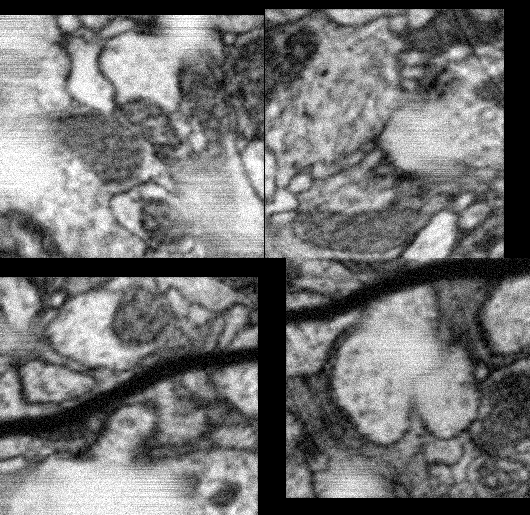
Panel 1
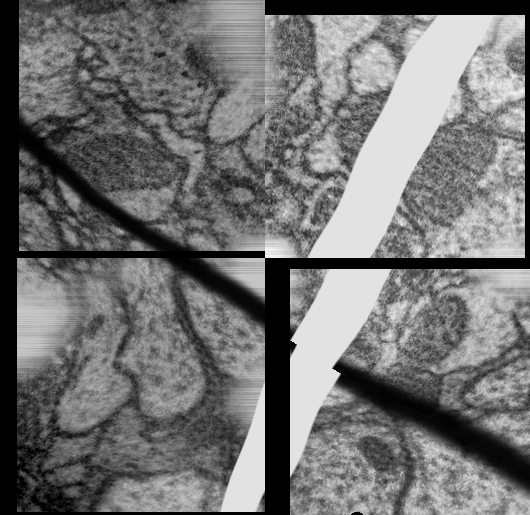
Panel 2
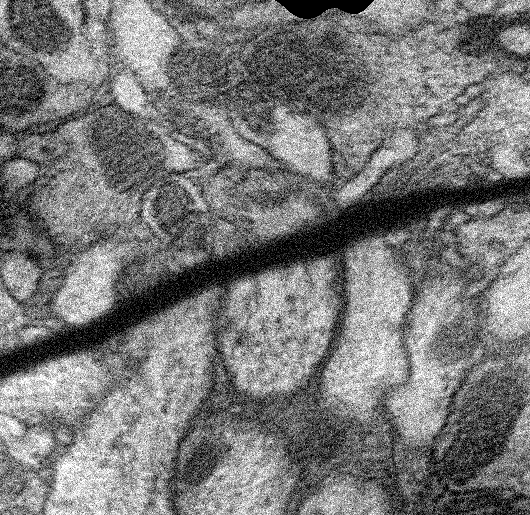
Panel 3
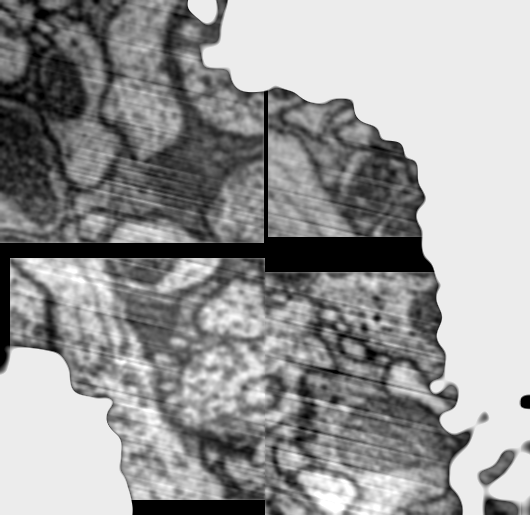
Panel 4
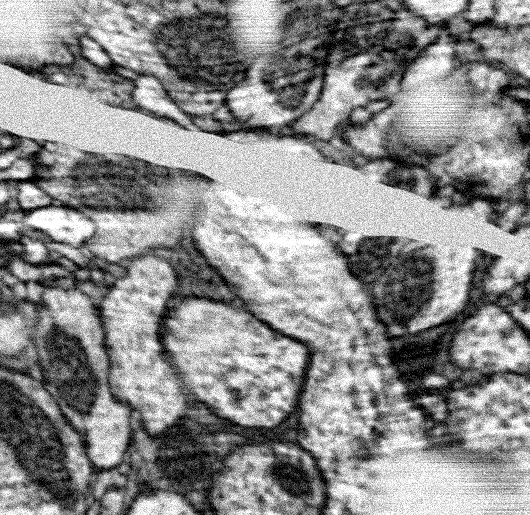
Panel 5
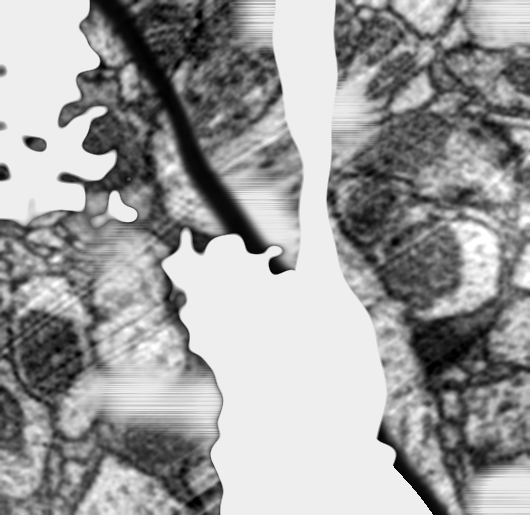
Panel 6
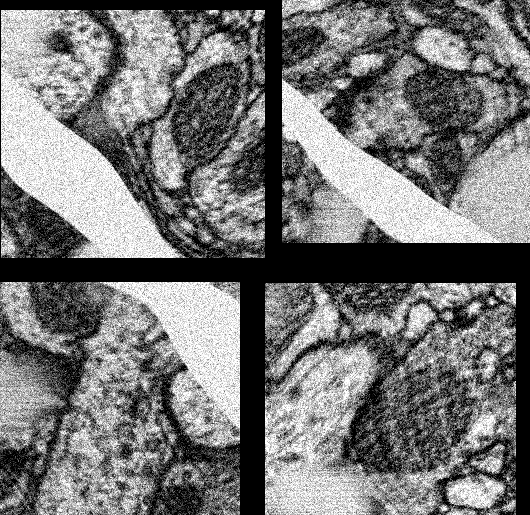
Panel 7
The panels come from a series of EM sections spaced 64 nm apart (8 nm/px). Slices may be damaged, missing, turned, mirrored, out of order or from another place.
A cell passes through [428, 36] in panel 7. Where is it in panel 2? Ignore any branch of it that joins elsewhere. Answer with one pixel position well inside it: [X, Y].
[376, 69]

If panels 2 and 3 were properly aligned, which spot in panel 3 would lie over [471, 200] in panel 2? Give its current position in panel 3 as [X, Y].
[100, 177]

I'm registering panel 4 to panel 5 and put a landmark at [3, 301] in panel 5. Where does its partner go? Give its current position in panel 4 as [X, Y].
[7, 23]

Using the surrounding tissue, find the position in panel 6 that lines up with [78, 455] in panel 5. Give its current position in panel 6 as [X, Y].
[41, 428]

